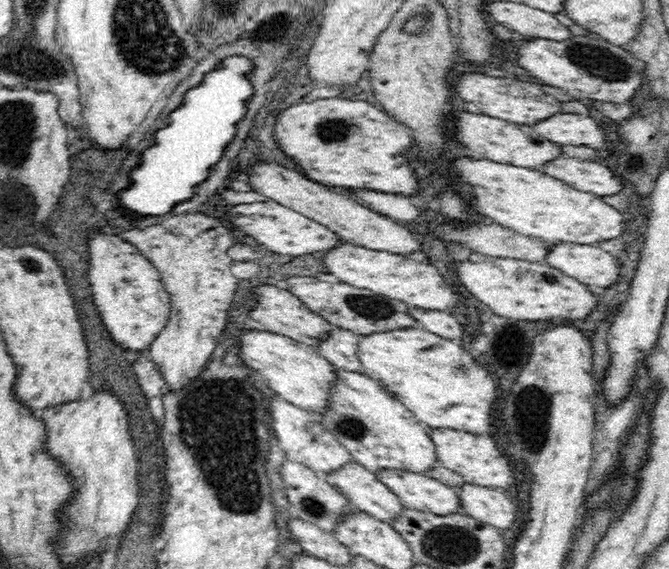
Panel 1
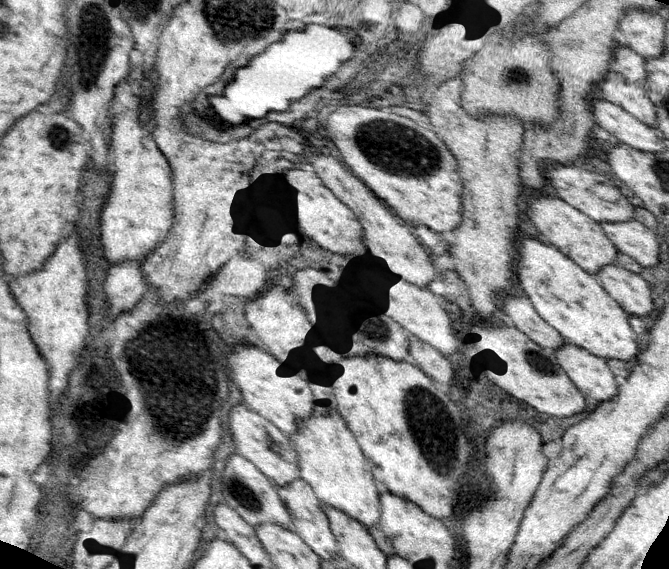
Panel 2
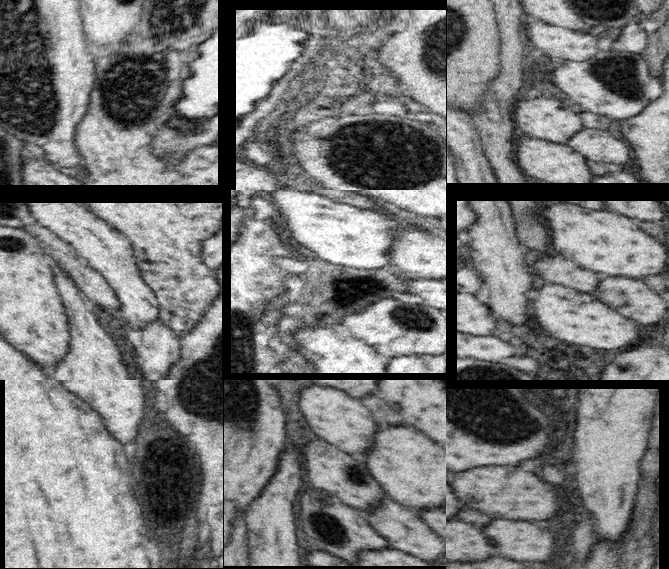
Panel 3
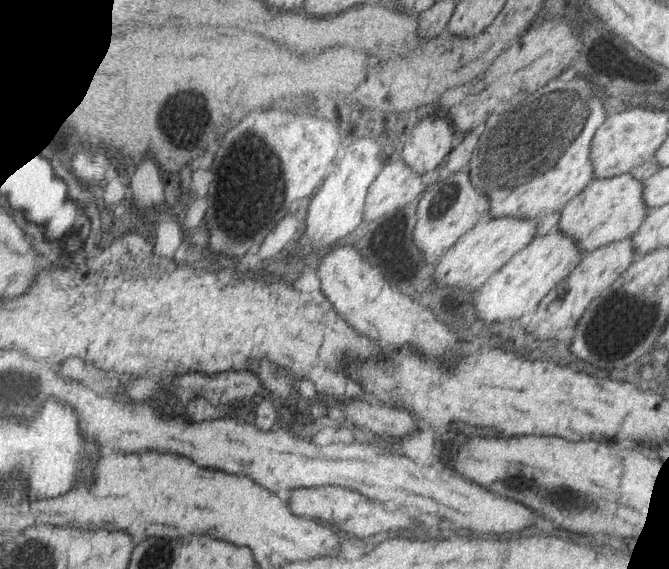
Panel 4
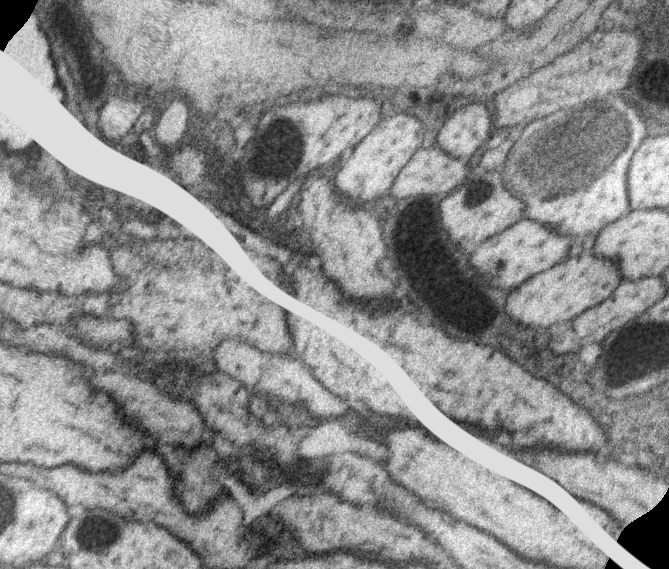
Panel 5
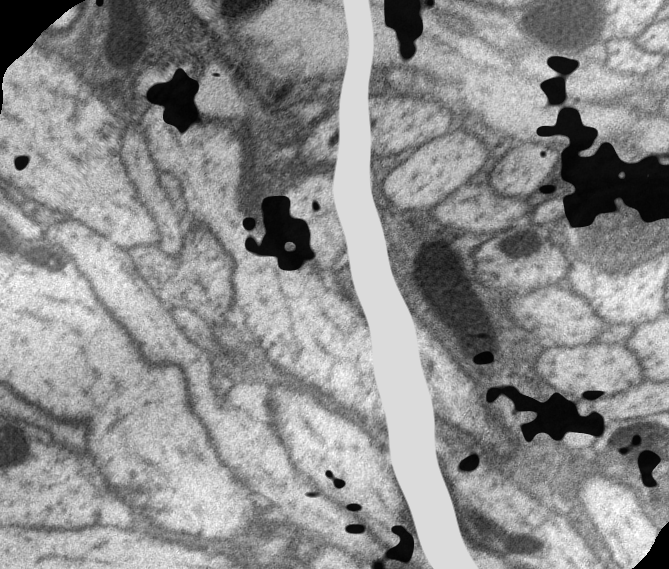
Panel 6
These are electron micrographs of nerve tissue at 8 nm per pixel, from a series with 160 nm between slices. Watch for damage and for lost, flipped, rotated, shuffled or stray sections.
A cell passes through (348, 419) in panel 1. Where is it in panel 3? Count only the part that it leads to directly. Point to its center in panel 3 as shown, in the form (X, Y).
(415, 472)

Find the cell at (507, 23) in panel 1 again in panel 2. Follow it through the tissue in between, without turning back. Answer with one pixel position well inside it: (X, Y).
(631, 132)

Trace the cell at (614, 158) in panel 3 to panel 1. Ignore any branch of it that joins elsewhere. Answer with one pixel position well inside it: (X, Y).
(567, 129)

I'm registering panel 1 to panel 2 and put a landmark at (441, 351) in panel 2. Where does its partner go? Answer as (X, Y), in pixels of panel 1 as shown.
(462, 317)

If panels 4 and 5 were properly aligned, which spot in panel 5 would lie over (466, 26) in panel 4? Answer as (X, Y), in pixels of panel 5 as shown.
(507, 32)

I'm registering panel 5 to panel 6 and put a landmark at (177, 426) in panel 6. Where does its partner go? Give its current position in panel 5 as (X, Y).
(233, 462)

